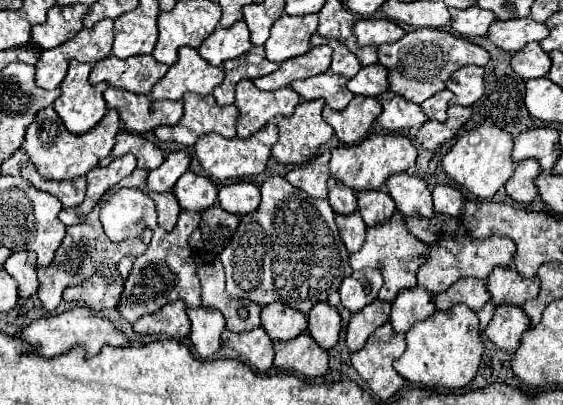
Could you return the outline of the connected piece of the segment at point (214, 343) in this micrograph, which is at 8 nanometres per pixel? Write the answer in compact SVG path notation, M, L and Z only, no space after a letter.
M205 306L189 308L191 320L191 342L201 358L209 358L221 346L221 332L225 330L225 318L217 310L209 310Z

